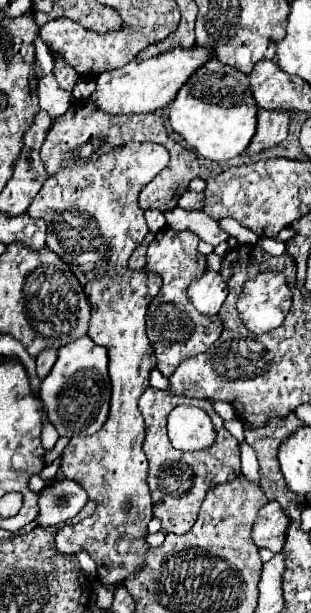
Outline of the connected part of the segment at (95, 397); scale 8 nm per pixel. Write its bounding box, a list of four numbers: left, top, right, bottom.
[41,335,111,437]

